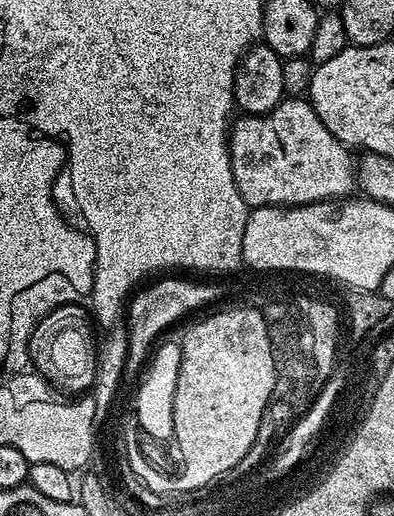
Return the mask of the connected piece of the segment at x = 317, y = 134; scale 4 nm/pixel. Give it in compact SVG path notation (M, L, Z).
M284 99L272 113L236 116L229 129L229 148L237 191L241 191L241 199L251 209L266 205L312 205L318 201L346 199L356 192L356 158L351 158L352 150L321 123L310 100Z

